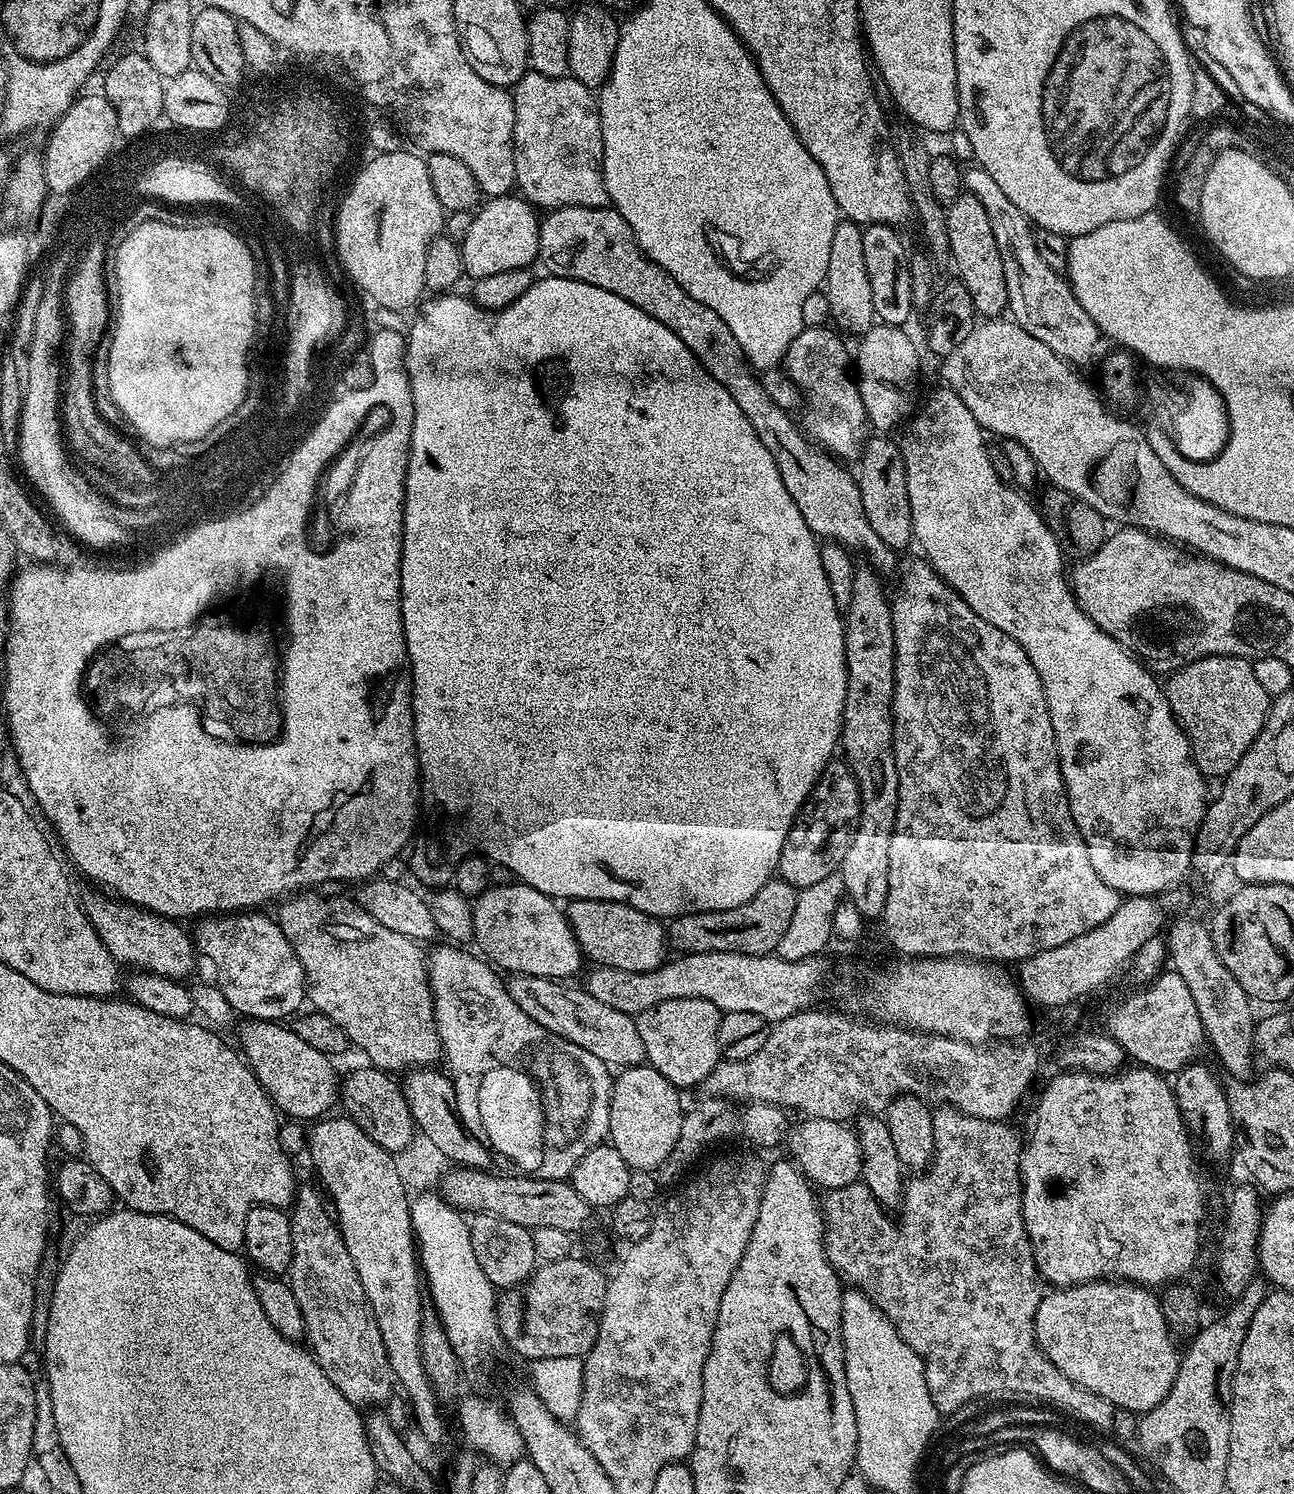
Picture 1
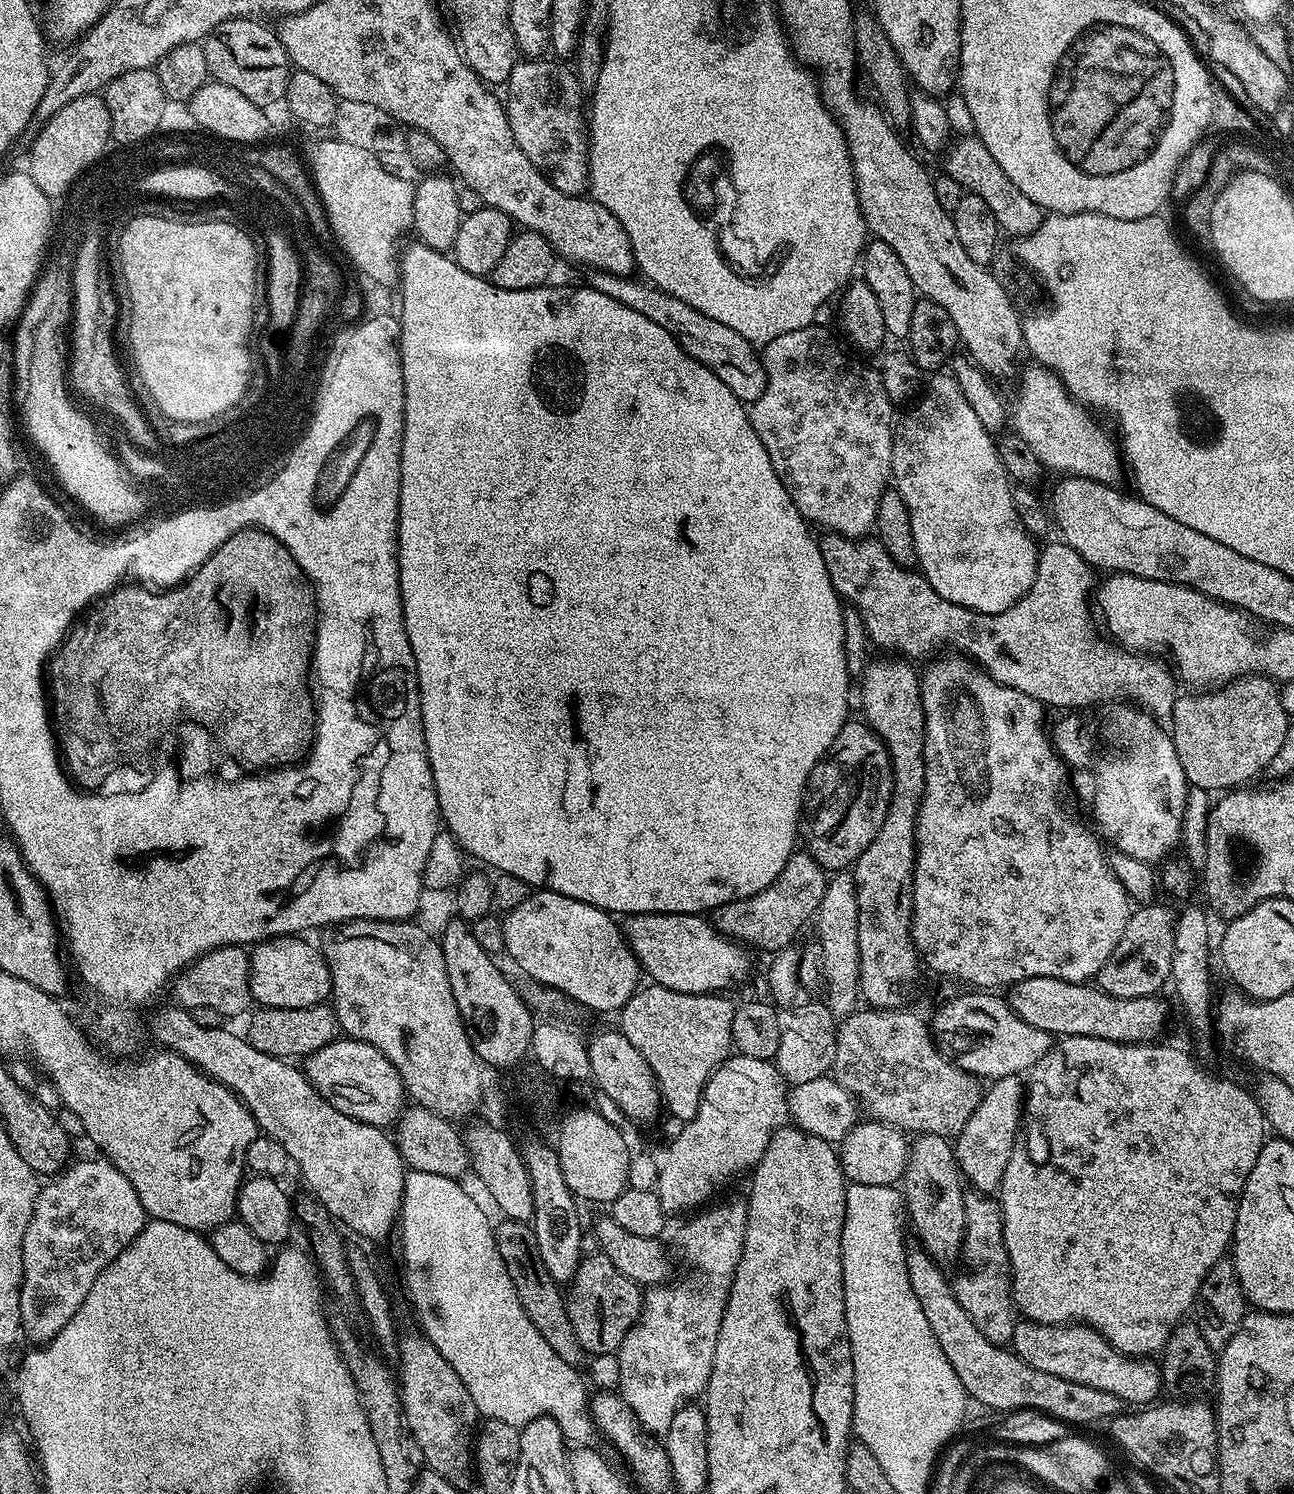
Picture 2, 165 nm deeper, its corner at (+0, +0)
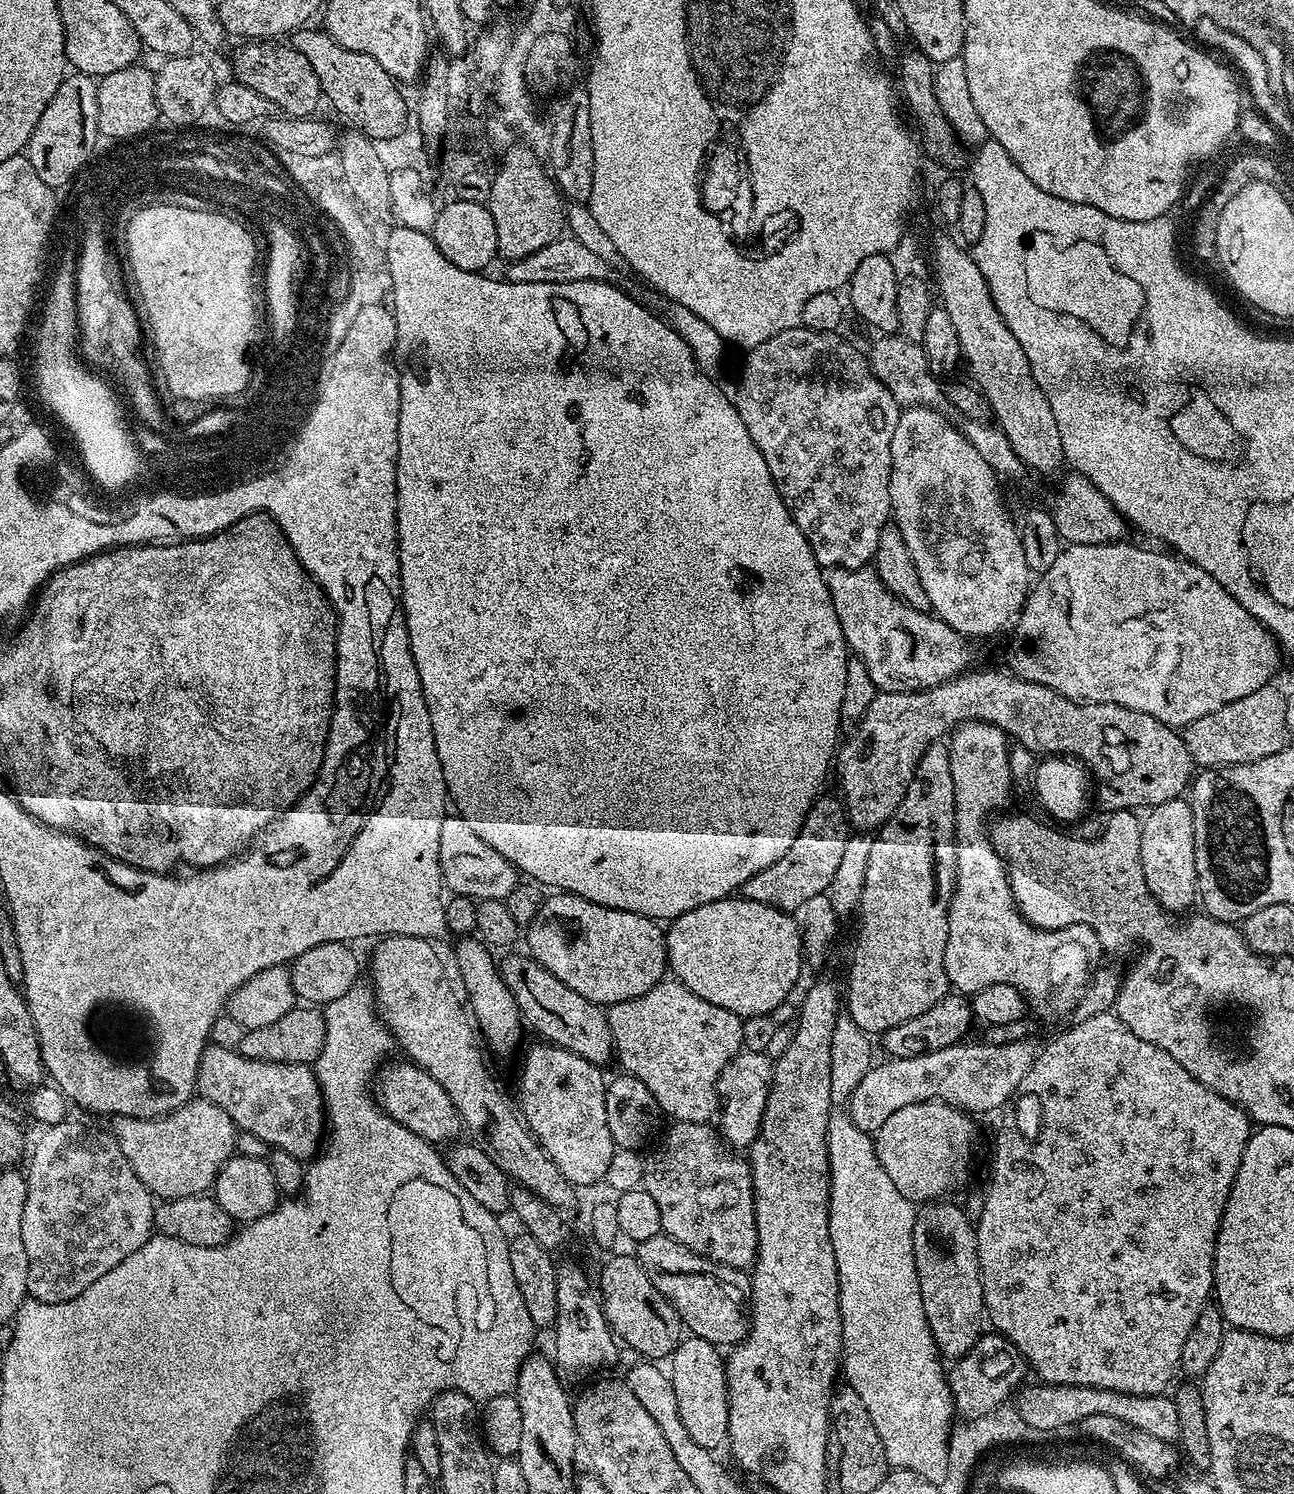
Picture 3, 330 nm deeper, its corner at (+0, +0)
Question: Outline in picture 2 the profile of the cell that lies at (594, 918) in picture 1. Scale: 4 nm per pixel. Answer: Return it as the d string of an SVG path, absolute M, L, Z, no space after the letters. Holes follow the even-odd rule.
M637 912L629 915L625 920L628 921L623 921L622 924L624 941L635 954L647 979L661 984L663 988L699 996L720 994L728 990L724 988L732 988L735 984L742 983L752 968L752 960L748 957L749 949L743 944L737 944L730 937L723 936L712 925L711 919L705 918L703 915L690 912Z

